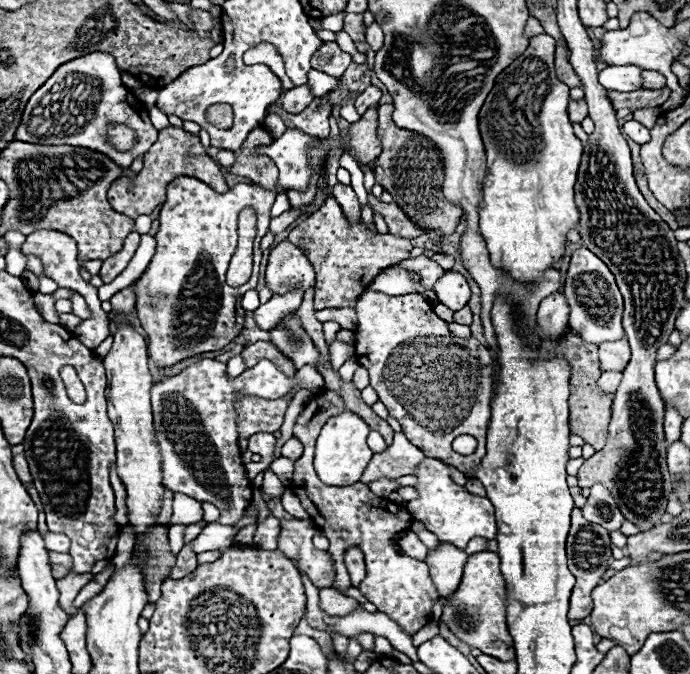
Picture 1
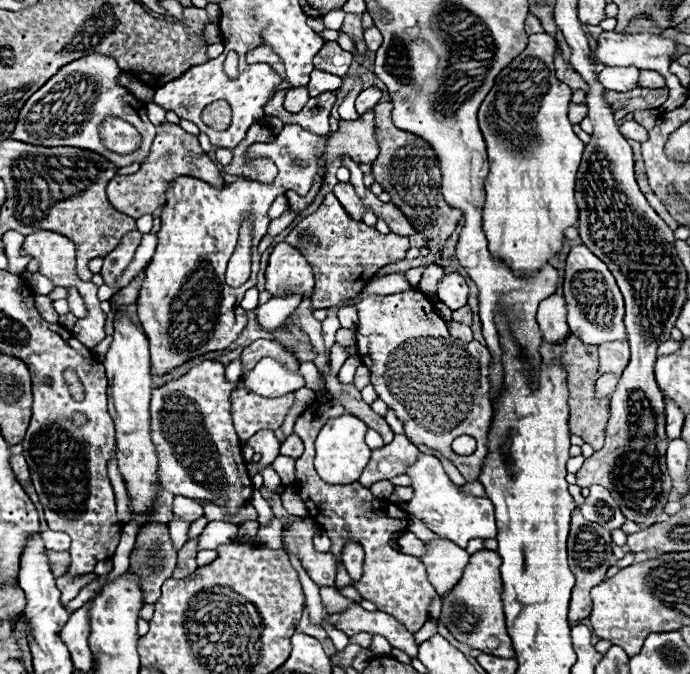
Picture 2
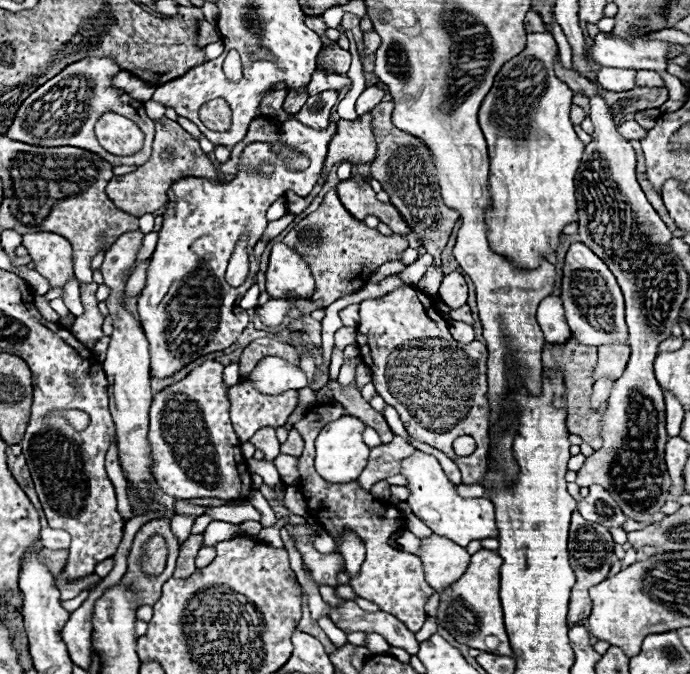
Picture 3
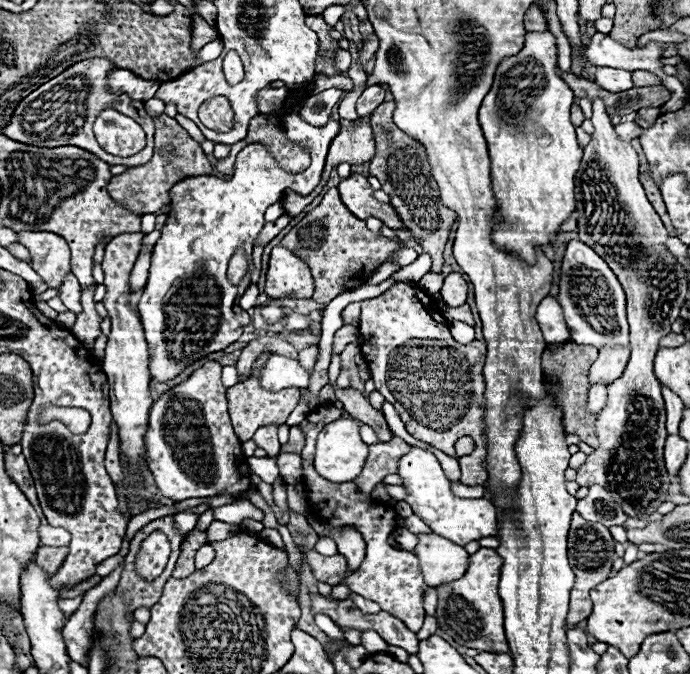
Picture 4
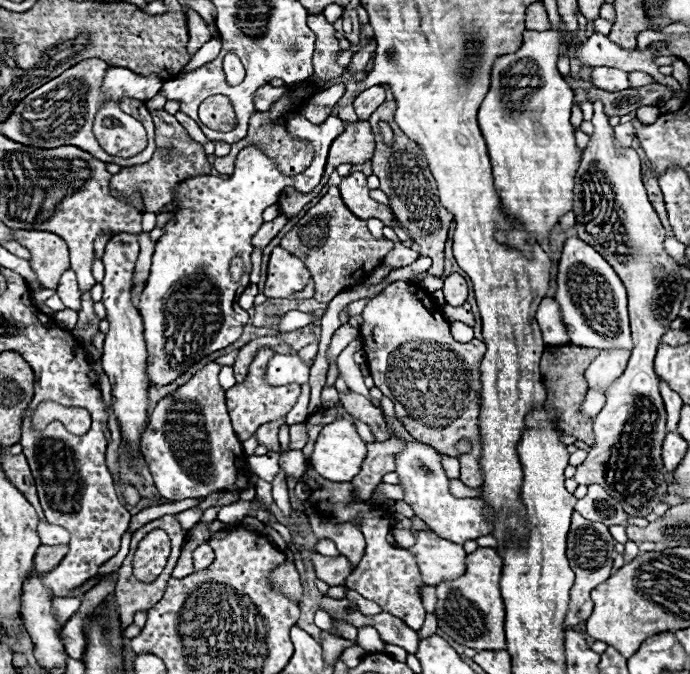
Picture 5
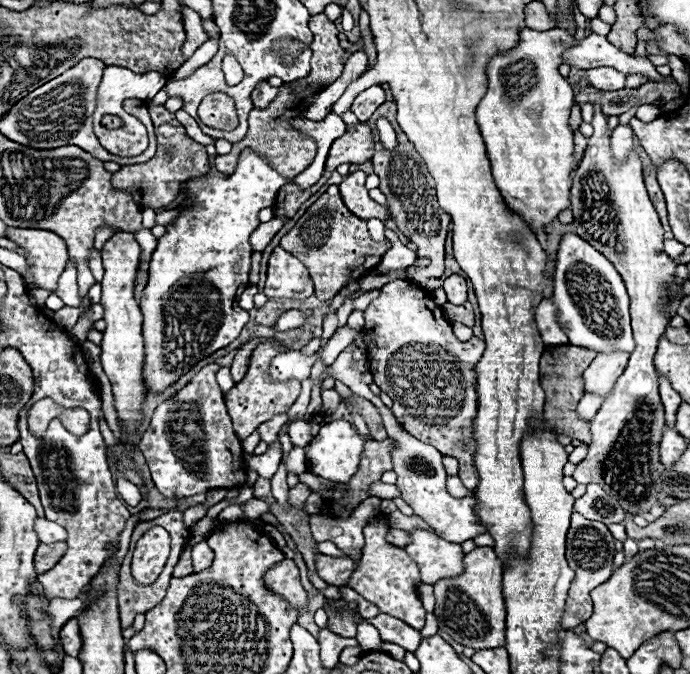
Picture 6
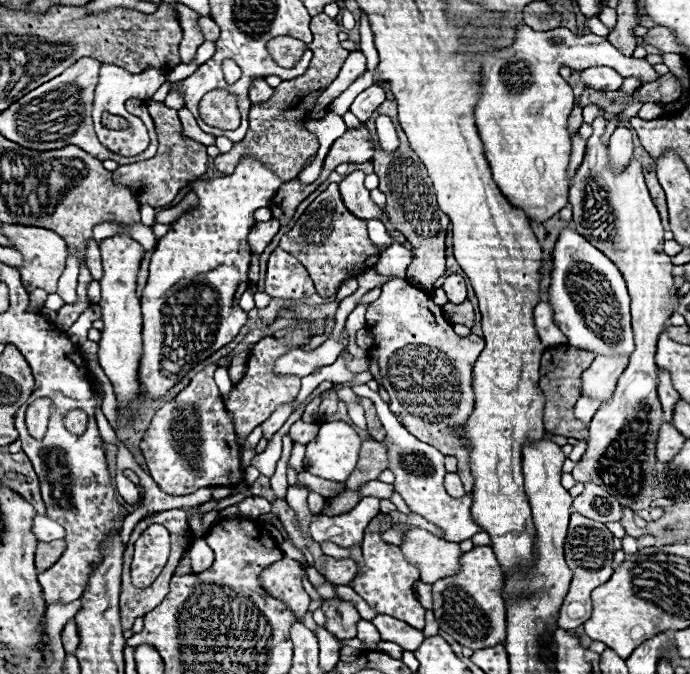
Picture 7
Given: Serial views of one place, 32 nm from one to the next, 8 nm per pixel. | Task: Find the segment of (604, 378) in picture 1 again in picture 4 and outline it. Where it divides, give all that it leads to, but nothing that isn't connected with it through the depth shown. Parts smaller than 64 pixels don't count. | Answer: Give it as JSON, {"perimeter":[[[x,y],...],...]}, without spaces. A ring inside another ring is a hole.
{"perimeter":[[[602,382],[594,384],[594,386],[590,388],[590,394],[588,394],[588,404],[586,404],[588,412],[598,414],[598,412],[604,408],[606,398],[608,398],[608,386],[602,384]]]}

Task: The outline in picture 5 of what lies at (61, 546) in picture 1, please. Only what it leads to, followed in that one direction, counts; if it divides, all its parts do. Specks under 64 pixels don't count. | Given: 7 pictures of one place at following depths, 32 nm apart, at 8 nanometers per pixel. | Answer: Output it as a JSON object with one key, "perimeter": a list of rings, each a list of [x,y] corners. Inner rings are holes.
{"perimeter":[[[48,522],[38,524],[38,534],[40,534],[42,544],[46,544],[46,546],[68,544],[68,540],[70,540],[70,534],[62,526],[54,526],[54,524],[48,524]]]}

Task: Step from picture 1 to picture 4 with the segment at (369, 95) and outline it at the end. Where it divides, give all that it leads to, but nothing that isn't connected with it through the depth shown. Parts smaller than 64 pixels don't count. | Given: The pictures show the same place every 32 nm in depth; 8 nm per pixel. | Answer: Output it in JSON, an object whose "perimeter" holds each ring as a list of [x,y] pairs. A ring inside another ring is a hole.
{"perimeter":[[[370,86],[370,88],[366,88],[366,90],[360,94],[358,102],[356,102],[356,112],[358,112],[358,116],[360,116],[360,118],[362,118],[362,116],[370,116],[370,112],[372,112],[380,102],[384,102],[384,90],[382,90],[380,86]]]}

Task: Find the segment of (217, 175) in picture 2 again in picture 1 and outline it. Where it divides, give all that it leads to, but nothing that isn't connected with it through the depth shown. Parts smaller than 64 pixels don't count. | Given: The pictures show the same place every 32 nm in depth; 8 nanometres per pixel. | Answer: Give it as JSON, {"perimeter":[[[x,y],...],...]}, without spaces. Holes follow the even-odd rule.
{"perimeter":[[[168,126],[166,130],[162,130],[158,134],[158,140],[152,144],[152,150],[146,154],[144,168],[132,180],[134,188],[128,192],[128,178],[120,178],[120,180],[114,182],[114,186],[110,186],[108,200],[110,200],[110,204],[116,212],[126,214],[128,218],[138,218],[142,214],[152,214],[156,206],[164,204],[164,194],[166,194],[168,182],[178,178],[178,176],[194,176],[194,178],[206,182],[212,188],[228,188],[226,178],[220,170],[220,164],[216,164],[208,156],[204,146],[200,144],[200,138],[194,136],[194,134],[188,134],[182,128]]]}

